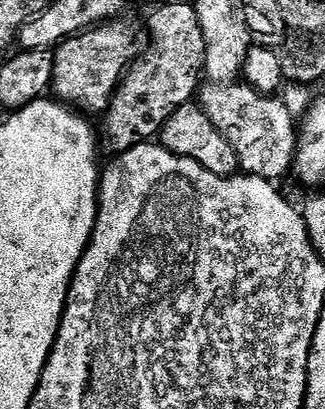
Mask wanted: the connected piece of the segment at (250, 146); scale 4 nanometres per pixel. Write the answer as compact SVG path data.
M209 81L200 88L199 106L207 113L211 125L215 125L215 129L219 129L223 137L227 137L231 149L235 149L242 172L270 181L278 181L285 174L290 174L297 149L298 132L295 130L295 117L280 98L261 95L241 81Z

